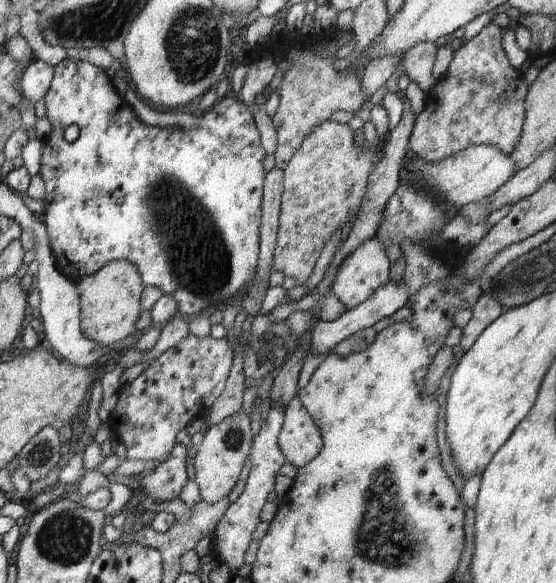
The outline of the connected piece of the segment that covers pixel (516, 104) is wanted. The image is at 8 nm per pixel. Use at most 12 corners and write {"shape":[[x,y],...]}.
{"shape":[[495,22],[426,94],[408,152],[440,163],[473,145],[508,155],[528,86]]}

